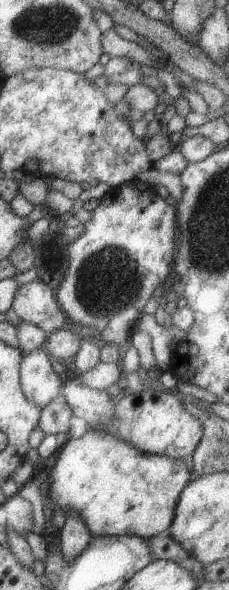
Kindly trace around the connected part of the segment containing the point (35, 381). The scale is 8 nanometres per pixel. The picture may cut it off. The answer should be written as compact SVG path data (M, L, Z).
M44 350L21 351L21 356L19 374L24 397L40 408L47 406L62 391L64 377L54 372L53 360Z

